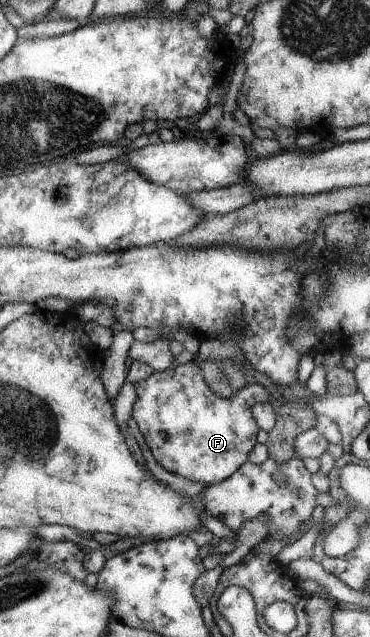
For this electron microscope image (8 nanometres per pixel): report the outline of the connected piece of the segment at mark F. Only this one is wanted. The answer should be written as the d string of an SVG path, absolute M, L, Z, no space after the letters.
M192 360L162 372L154 371L146 381L137 382L134 386L136 400L132 408L132 417L155 461L165 471L208 486L227 479L248 460L249 452L257 443L256 435L261 430L253 419L252 407L267 401L268 392L261 384L249 384L229 397L221 397L208 386L201 368Z

